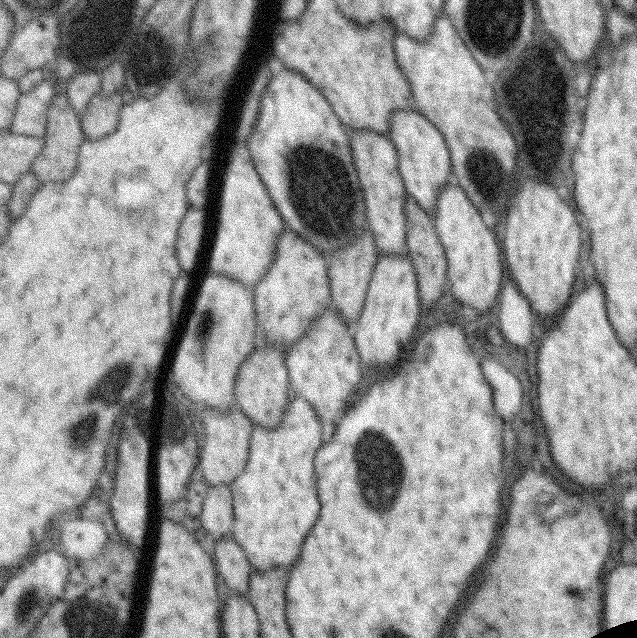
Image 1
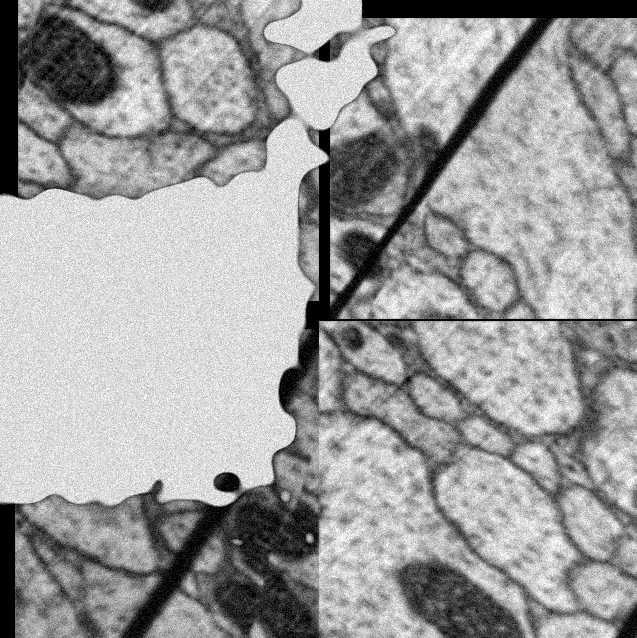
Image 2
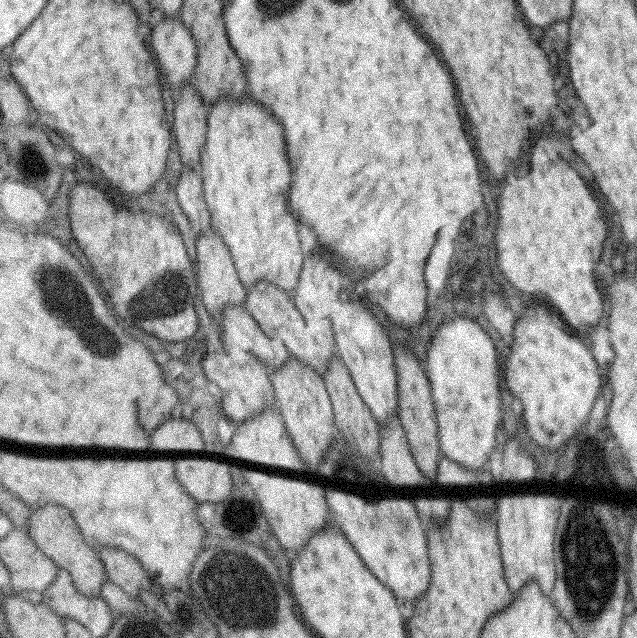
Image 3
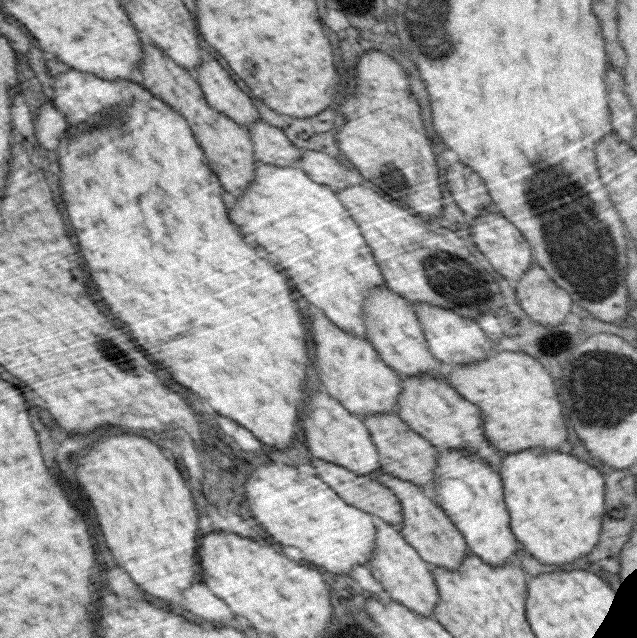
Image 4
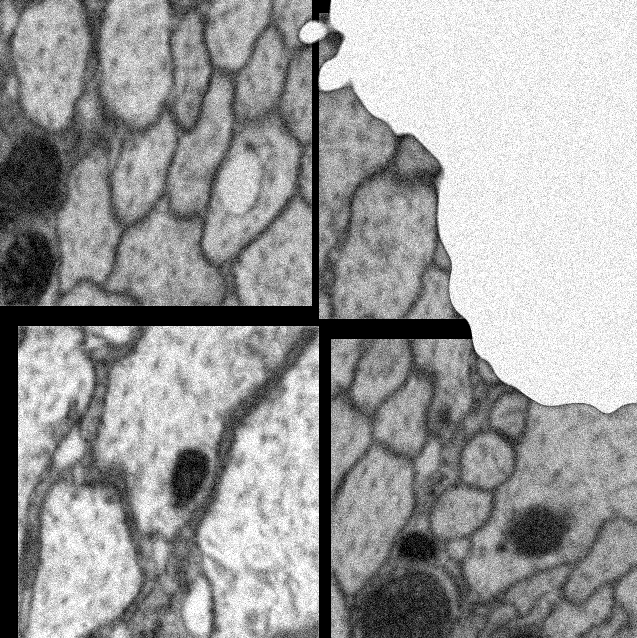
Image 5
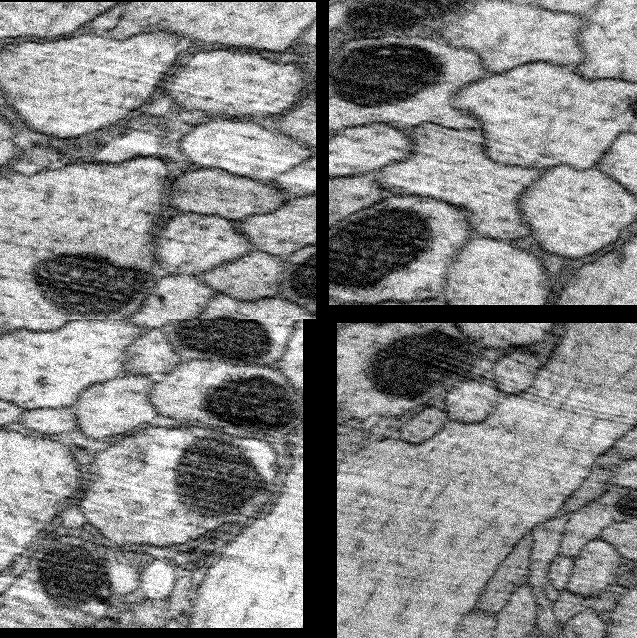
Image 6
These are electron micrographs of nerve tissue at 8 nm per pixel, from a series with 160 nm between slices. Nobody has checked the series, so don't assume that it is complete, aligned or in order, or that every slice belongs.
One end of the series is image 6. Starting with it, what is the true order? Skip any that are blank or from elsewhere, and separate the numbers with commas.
6, 2, 1, 3, 5, 4

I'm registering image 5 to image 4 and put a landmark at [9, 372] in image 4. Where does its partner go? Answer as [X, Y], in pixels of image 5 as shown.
[102, 403]

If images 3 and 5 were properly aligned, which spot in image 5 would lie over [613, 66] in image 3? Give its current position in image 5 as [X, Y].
[43, 362]

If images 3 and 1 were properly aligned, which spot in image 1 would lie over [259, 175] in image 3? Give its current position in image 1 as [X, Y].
[281, 484]

